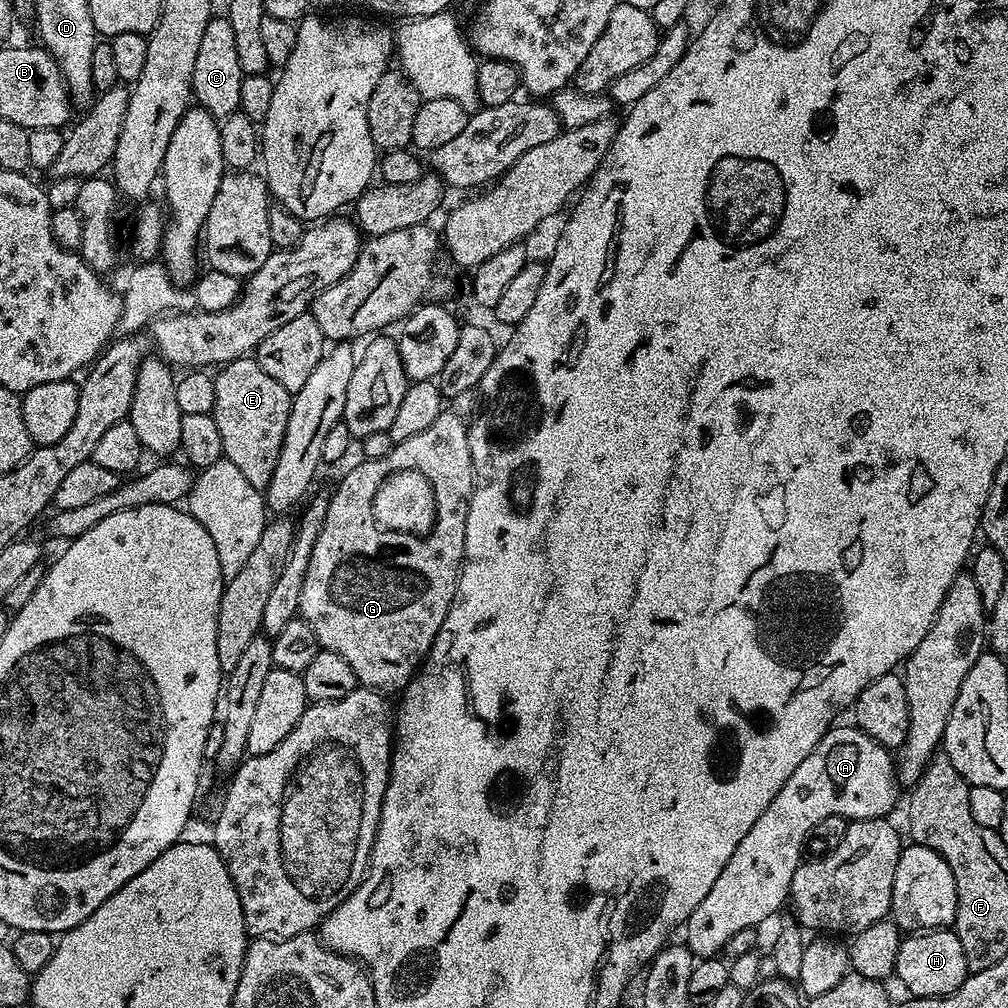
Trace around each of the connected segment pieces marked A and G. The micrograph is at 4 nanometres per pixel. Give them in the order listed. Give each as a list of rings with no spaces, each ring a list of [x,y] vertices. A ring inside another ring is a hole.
[[[856,726],[840,727],[829,728],[822,742],[818,742],[818,746],[814,746],[814,750],[806,754],[798,770],[794,770],[794,774],[786,778],[786,786],[782,786],[782,790],[774,794],[774,802],[770,802],[770,806],[762,810],[762,818],[758,818],[758,822],[750,826],[746,838],[738,842],[738,850],[734,850],[730,862],[722,866],[722,874],[718,874],[718,882],[714,882],[710,894],[706,894],[706,898],[698,902],[694,914],[690,914],[686,921],[686,946],[692,951],[693,957],[712,958],[723,953],[726,942],[734,938],[738,930],[760,926],[763,920],[770,919],[783,904],[785,907],[789,903],[794,870],[798,870],[802,862],[813,826],[822,822],[822,818],[842,816],[849,822],[879,820],[887,817],[888,811],[895,806],[898,777],[893,753]]]
[[[445,410],[438,414],[438,418],[434,418],[434,423],[426,430],[422,430],[422,434],[414,434],[414,438],[406,438],[400,444],[394,444],[390,450],[390,454],[386,454],[382,458],[374,458],[373,460],[361,459],[361,464],[356,464],[344,477],[340,480],[340,485],[336,488],[336,493],[331,493],[328,501],[328,509],[326,510],[326,522],[322,522],[322,534],[318,534],[318,538],[314,542],[314,550],[310,554],[310,566],[306,566],[306,582],[302,582],[302,602],[300,603],[299,615],[310,626],[310,630],[314,630],[314,634],[318,634],[318,642],[321,649],[325,652],[333,652],[341,658],[346,658],[350,670],[354,670],[357,681],[363,687],[375,688],[381,694],[389,694],[388,692],[399,693],[404,687],[412,681],[412,677],[416,675],[419,667],[424,662],[425,656],[428,655],[430,646],[434,642],[434,638],[438,634],[438,630],[442,626],[442,622],[446,618],[446,614],[452,609],[452,599],[456,597],[456,583],[460,581],[460,566],[464,563],[464,543],[466,542],[466,514],[468,513],[468,499],[472,496],[472,459],[470,458],[470,442],[468,441],[468,424],[460,416],[455,416],[451,410]]]

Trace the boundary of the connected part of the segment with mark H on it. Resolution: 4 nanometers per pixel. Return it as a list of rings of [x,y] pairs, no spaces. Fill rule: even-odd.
[[[929,930],[908,934],[901,939],[894,976],[895,979],[900,979],[900,984],[908,991],[909,997],[949,996],[954,994],[954,990],[958,990],[958,986],[962,986],[969,975],[966,954],[955,931]]]

